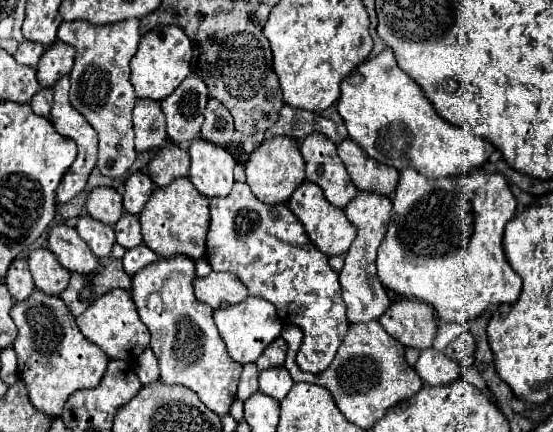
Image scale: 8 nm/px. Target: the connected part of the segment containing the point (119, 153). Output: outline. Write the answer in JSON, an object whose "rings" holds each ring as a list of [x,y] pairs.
{"rings":[[[125,19],[113,25],[89,25],[85,21],[61,23],[59,41],[69,43],[77,49],[75,65],[69,75],[71,105],[89,121],[89,125],[97,131],[99,137],[99,159],[97,169],[107,177],[125,175],[133,161],[137,159],[137,151],[133,147],[133,121],[131,111],[135,107],[135,91],[129,83],[129,61],[137,53],[141,33],[137,19]]]}

